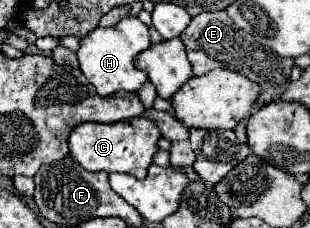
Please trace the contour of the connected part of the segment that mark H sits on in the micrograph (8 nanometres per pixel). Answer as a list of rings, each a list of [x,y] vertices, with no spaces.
[[[123,18],[117,26],[111,28],[97,26],[91,34],[87,34],[81,40],[81,48],[77,50],[79,68],[85,74],[87,82],[95,86],[99,96],[109,96],[119,90],[139,92],[141,86],[147,82],[147,76],[145,72],[135,68],[133,60],[147,48],[151,48],[149,28],[139,18]]]

